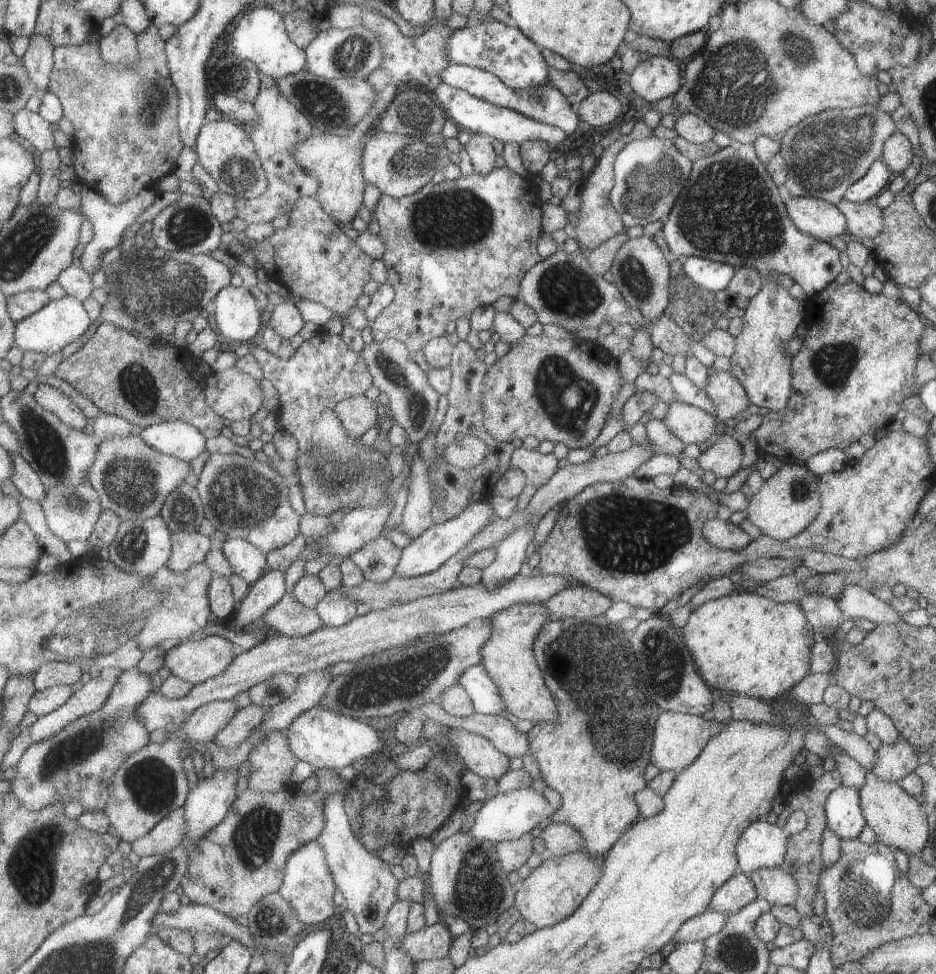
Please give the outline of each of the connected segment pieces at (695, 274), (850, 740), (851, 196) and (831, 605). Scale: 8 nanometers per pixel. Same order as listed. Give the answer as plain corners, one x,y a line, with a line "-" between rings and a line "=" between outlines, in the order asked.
679,256
683,272
701,288
717,292
729,284
737,268
701,257
=
836,724
820,727
833,746
837,746
843,753
847,753
853,760
870,770
876,754
863,737
860,737
854,731
845,732
=
875,159
851,186
844,190
842,198
854,203
872,202
885,188
889,187
891,171
881,160
=
807,593
796,603
803,609
807,622
815,632
816,639
824,638
829,629
837,630
845,620
845,616
830,596

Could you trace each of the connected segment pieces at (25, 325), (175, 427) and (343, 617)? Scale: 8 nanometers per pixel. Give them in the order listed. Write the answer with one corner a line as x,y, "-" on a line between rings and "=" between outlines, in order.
66,294
62,299
51,301
39,312
16,322
16,346
24,352
39,351
45,356
60,353
67,344
77,340
93,324
92,315
86,305
86,302
69,294
=
165,421
151,425
140,434
145,442
162,453
191,462
206,451
206,436
185,421
=
339,588
329,591
316,609
327,627
340,627
355,616
355,605
356,603
345,597

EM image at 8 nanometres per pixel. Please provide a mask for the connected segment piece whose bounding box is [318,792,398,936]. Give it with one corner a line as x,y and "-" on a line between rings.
339,792
326,795
325,812
328,821
318,841
327,853
327,860
344,898
346,911
352,912
357,923
358,936
362,934
378,935
384,925
388,908
398,900
396,897
398,881
391,873
391,866
368,852
351,832
343,809
343,794

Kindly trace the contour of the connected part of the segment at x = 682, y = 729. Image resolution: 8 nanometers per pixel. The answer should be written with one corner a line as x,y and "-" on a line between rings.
661,711
655,719
649,763
656,766
659,771
681,772
693,762
694,758
697,758
705,743
725,727
726,725
715,721
706,721
695,715

